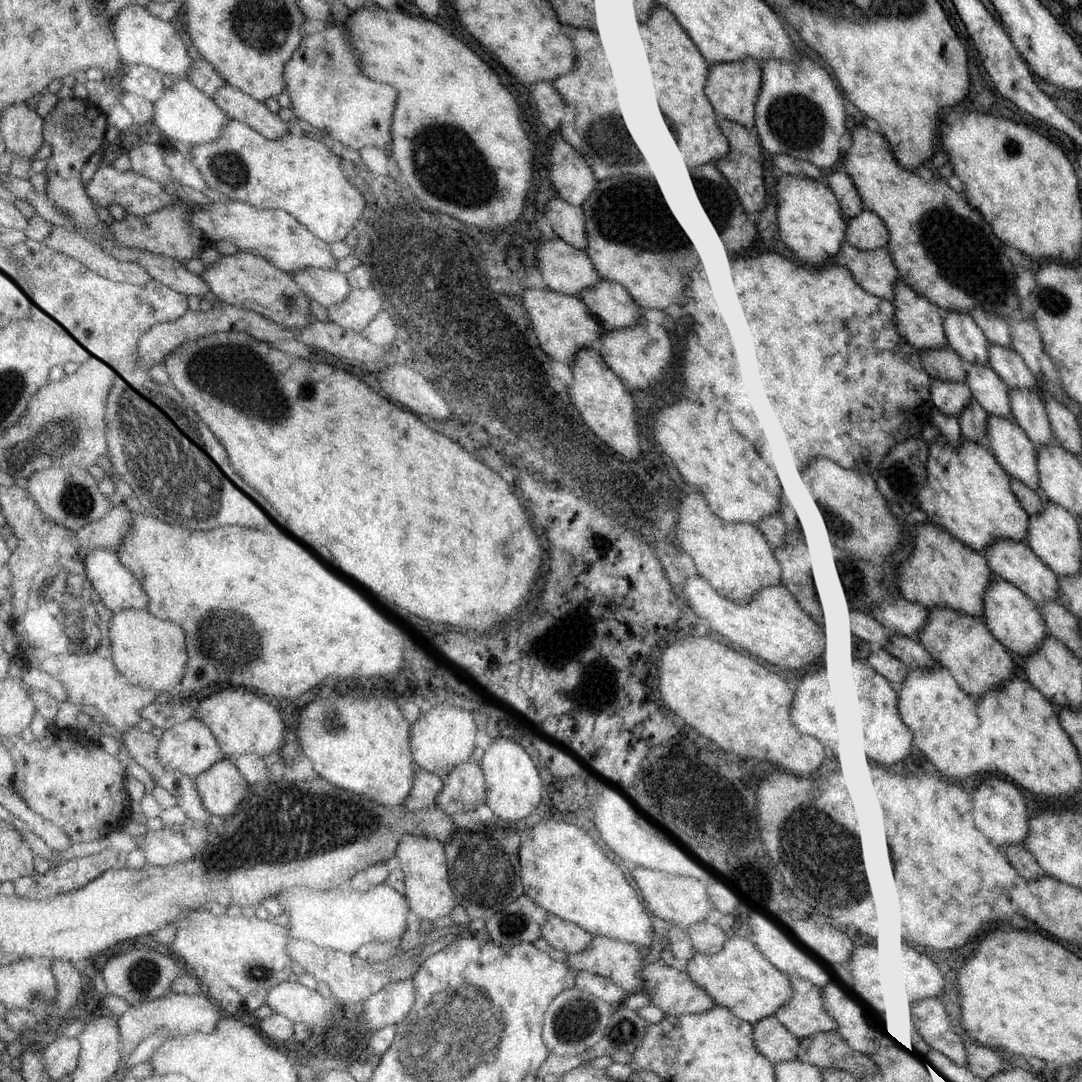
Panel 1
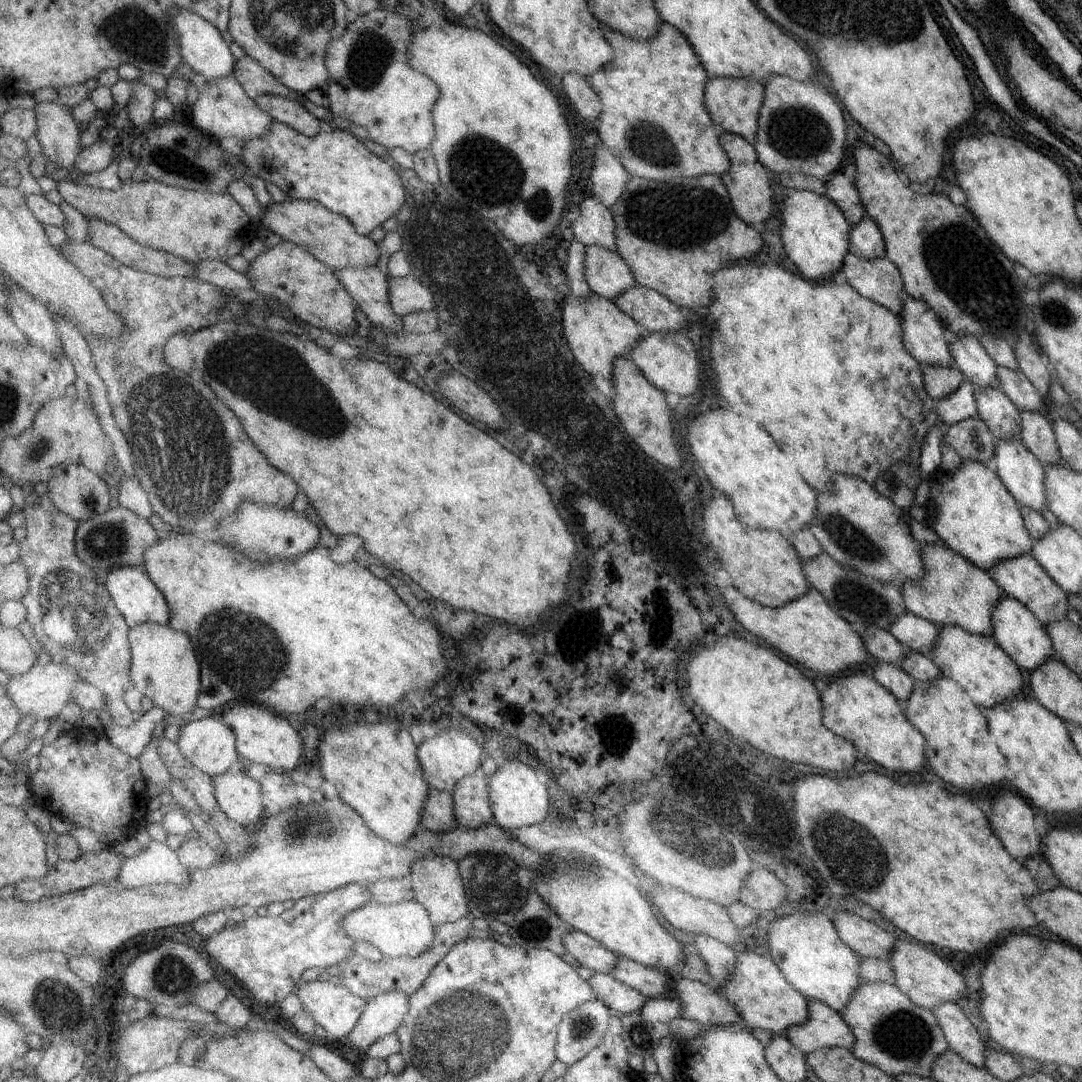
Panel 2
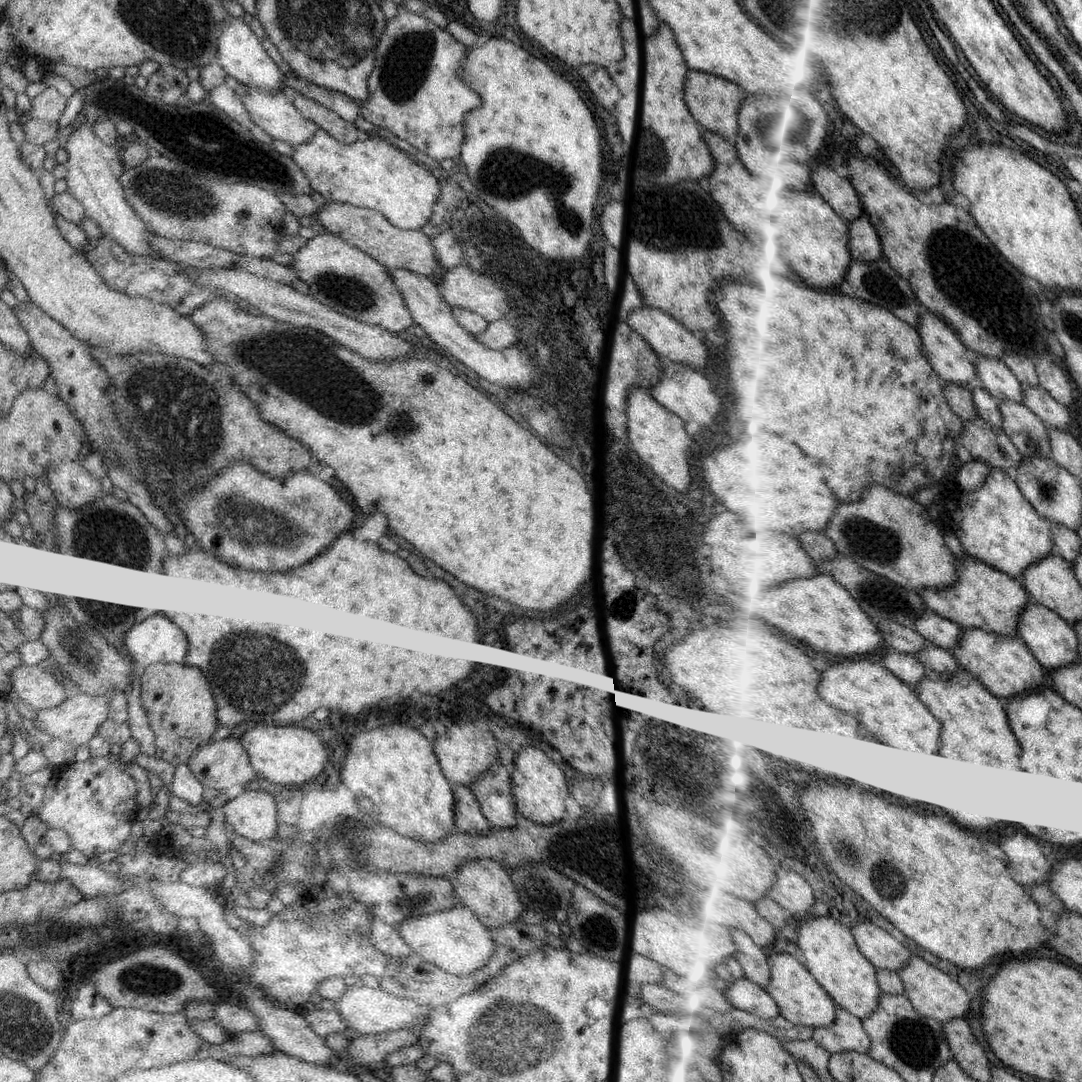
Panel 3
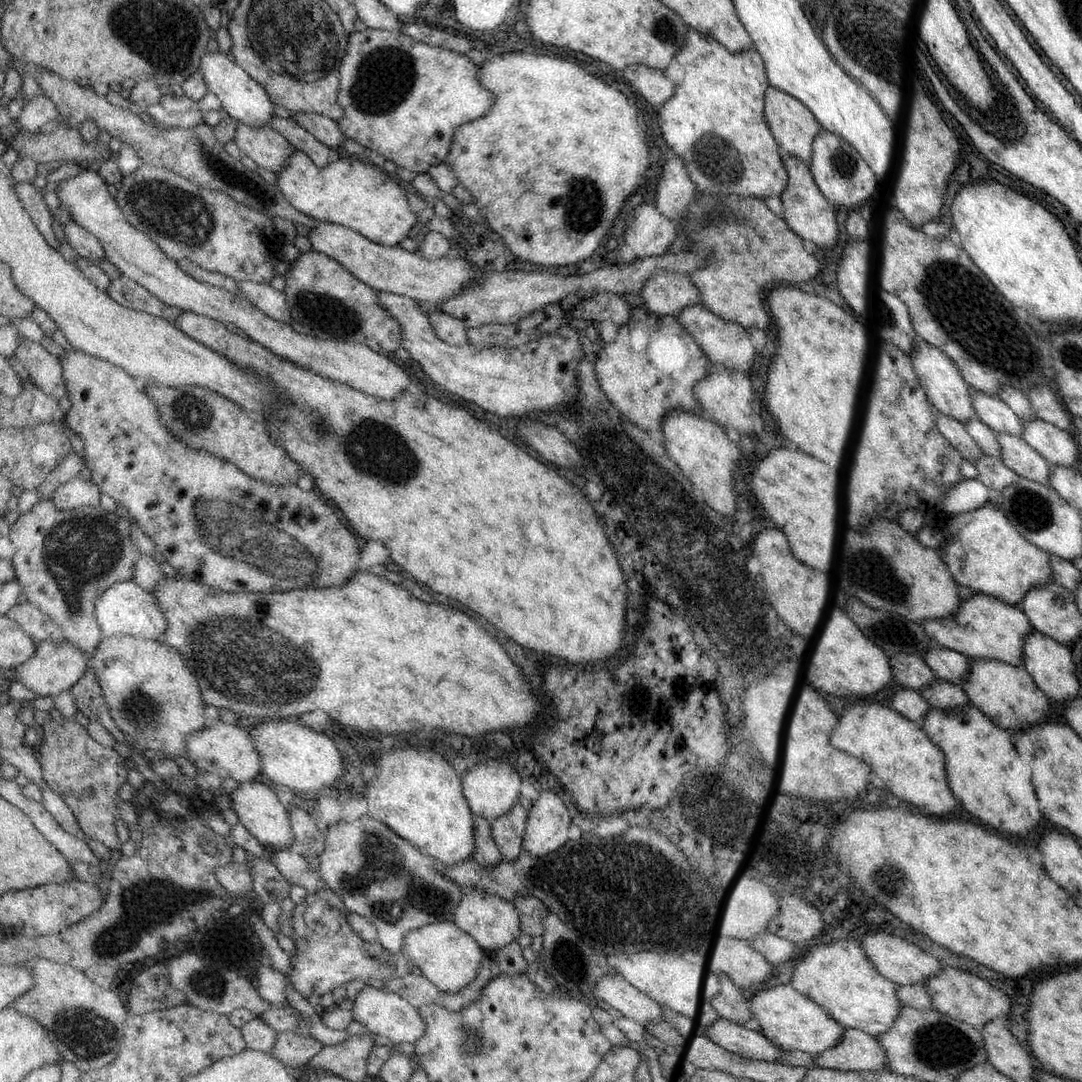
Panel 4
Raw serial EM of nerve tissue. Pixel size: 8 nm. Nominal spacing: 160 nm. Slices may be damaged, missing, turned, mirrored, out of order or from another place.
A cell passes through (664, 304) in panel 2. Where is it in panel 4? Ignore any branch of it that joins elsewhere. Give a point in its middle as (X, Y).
(725, 343)

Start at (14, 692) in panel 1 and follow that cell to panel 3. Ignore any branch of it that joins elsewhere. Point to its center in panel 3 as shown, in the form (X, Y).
(78, 720)

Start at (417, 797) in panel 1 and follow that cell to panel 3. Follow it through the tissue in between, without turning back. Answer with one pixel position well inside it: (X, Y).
(472, 819)

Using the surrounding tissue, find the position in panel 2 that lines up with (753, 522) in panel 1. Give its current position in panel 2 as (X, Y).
(764, 516)

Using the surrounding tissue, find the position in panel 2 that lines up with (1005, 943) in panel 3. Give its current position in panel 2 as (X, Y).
(1022, 937)

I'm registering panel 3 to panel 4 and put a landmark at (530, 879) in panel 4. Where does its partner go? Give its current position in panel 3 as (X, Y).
(547, 854)

